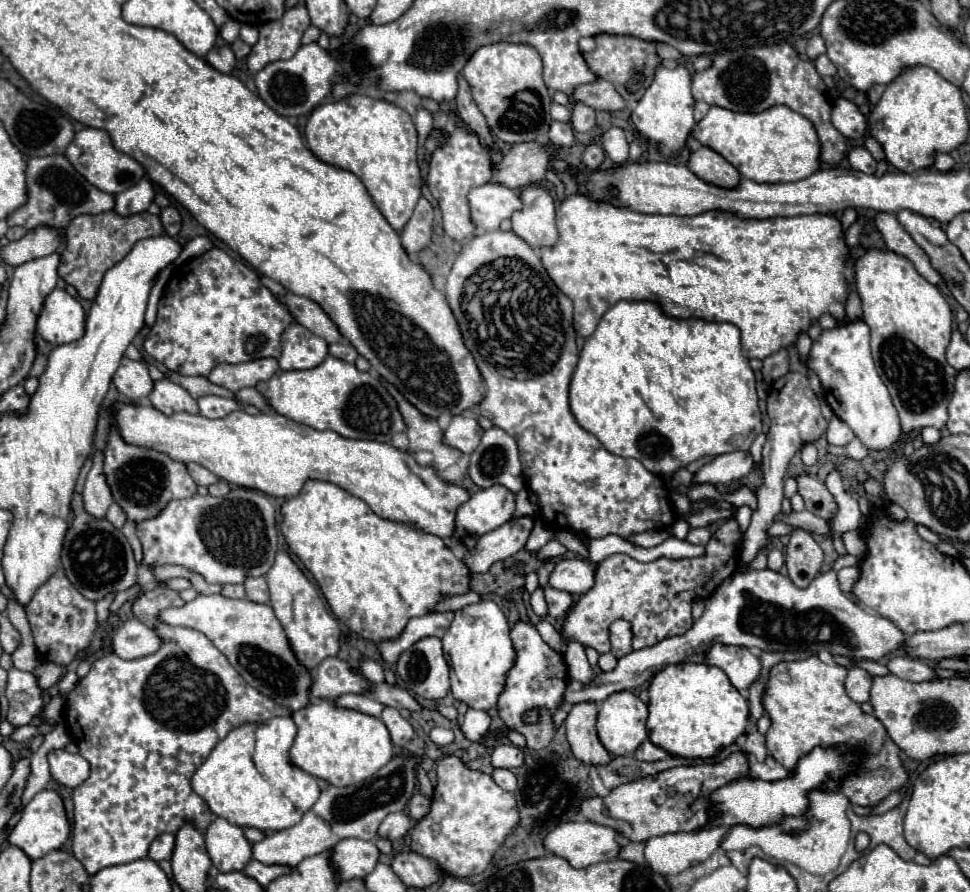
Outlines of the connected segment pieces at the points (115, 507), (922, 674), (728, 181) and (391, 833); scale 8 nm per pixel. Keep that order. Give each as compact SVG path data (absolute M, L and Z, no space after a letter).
M113 503L111 507L109 507L109 511L107 511L107 519L115 525L115 527L123 527L123 523L127 521L127 513L123 511L123 507L119 505L119 503Z
M895 655L889 663L887 669L911 683L921 683L921 681L937 681L939 675L935 673L935 669L931 669L927 663L919 661L919 659L911 659L907 655Z
M699 147L691 155L689 169L705 183L711 183L723 189L733 189L741 181L739 171L709 147Z
M405 811L391 813L383 819L383 823L379 827L379 837L385 837L385 839L391 839L391 841L401 839L407 833L409 825L411 825L411 819Z

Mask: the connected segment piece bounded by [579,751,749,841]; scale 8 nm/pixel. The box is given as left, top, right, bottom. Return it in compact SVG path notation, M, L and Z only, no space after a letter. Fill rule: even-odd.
M737 751L719 763L701 763L689 767L673 767L655 777L641 777L623 785L617 785L609 791L607 797L589 797L579 805L579 813L605 827L613 827L619 835L629 841L647 841L655 835L677 833L677 831L695 831L709 821L709 795L739 779L749 775L747 755Z

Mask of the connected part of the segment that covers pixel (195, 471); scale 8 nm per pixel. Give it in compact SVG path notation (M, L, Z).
M187 463L187 469L189 469L191 479L193 479L197 485L205 485L205 487L209 487L209 485L217 483L217 477L215 477L209 469L205 469L205 467L197 465L197 463Z

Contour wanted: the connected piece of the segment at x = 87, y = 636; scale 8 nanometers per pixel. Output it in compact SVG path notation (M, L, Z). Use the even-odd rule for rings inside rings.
M59 569L31 599L25 607L29 625L33 627L33 637L37 651L45 661L55 661L59 665L69 665L75 655L89 645L97 631L95 603L89 603L71 583L65 579L65 573Z

